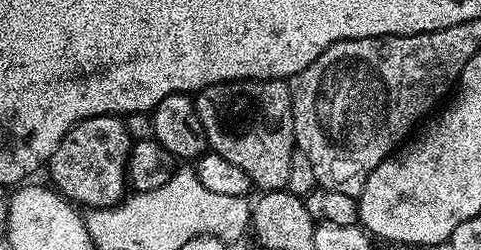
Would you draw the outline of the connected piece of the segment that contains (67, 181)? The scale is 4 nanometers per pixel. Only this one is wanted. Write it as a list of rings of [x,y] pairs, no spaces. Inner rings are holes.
[[[97,114],[80,120],[66,133],[64,140],[60,140],[56,152],[52,152],[48,163],[49,181],[53,189],[75,204],[83,202],[86,208],[115,206],[128,194],[124,171],[131,145],[130,133],[121,117]]]

